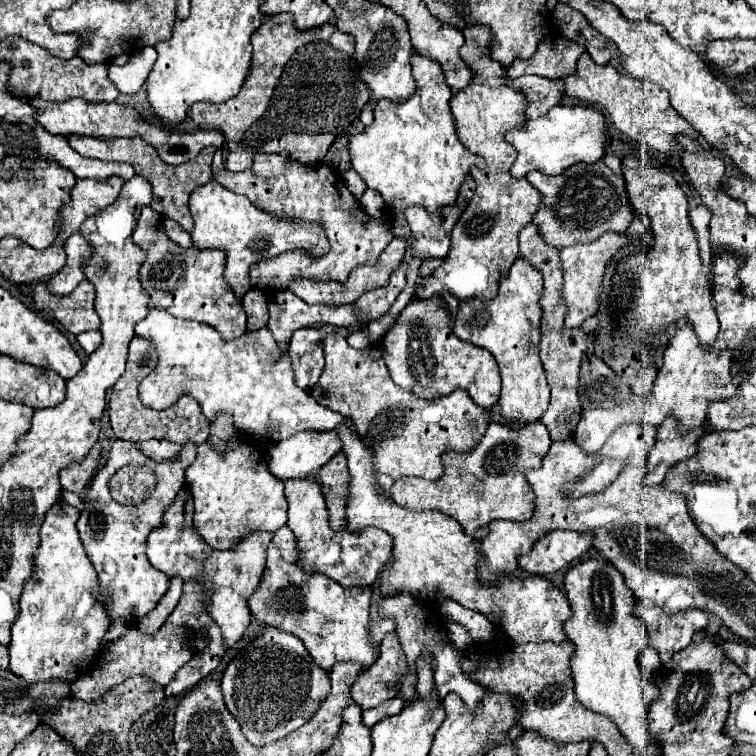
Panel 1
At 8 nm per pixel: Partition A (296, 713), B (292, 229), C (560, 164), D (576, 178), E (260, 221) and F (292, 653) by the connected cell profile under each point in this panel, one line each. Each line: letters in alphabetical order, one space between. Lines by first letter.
A F
B E
C
D

